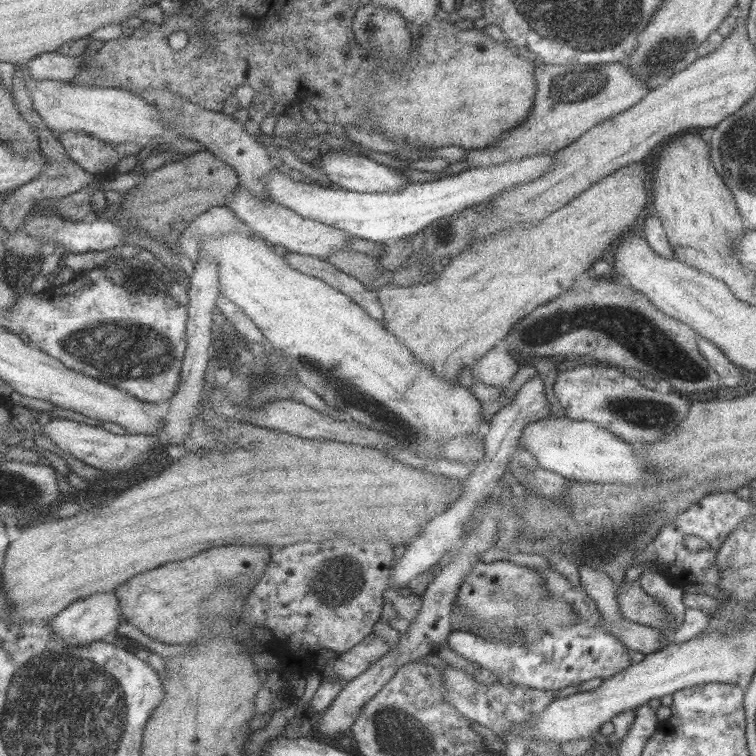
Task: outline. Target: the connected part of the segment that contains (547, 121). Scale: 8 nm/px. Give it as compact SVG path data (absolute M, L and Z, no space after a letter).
M619 62L567 66L536 64L533 79L535 96L527 119L509 133L501 134L495 144L467 149L465 158L461 159L465 161L465 169L499 165L539 153L555 153L593 126L632 107L652 89L647 81L633 77L631 71Z

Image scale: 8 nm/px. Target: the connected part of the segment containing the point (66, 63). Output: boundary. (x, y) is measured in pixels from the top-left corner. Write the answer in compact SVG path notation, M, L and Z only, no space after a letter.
M43 52L33 56L25 66L29 70L29 76L39 80L68 81L73 79L79 71L81 56L69 57L57 52Z

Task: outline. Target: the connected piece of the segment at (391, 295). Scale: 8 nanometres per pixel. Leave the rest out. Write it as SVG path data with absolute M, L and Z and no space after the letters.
M641 161L635 164L631 164L627 167L621 167L615 172L604 176L595 182L591 186L588 186L581 194L575 196L566 202L563 206L554 210L551 214L547 215L543 221L531 225L529 227L521 227L521 225L511 225L503 231L497 231L491 239L485 239L485 241L467 247L463 251L456 254L455 257L449 258L444 262L445 266L438 275L433 275L427 283L417 283L417 285L399 287L399 285L393 285L393 283L386 283L376 291L376 295L383 309L383 321L381 324L389 333L393 333L397 337L397 341L403 344L403 347L407 347L413 355L415 361L421 361L423 365L431 367L433 375L437 375L439 378L447 379L451 383L458 384L458 377L460 372L464 367L469 367L477 363L477 359L483 357L483 353L497 347L500 345L501 340L504 340L505 335L509 334L513 325L519 320L522 320L525 315L529 314L535 307L545 304L546 302L552 301L557 298L564 291L569 291L570 286L575 282L575 278L584 276L585 270L589 269L594 263L599 261L599 258L603 256L603 252L610 248L611 244L623 234L632 228L635 222L640 221L640 219L646 214L647 208L647 196L649 196L649 180L648 180L648 166L645 167L643 171L643 164Z

